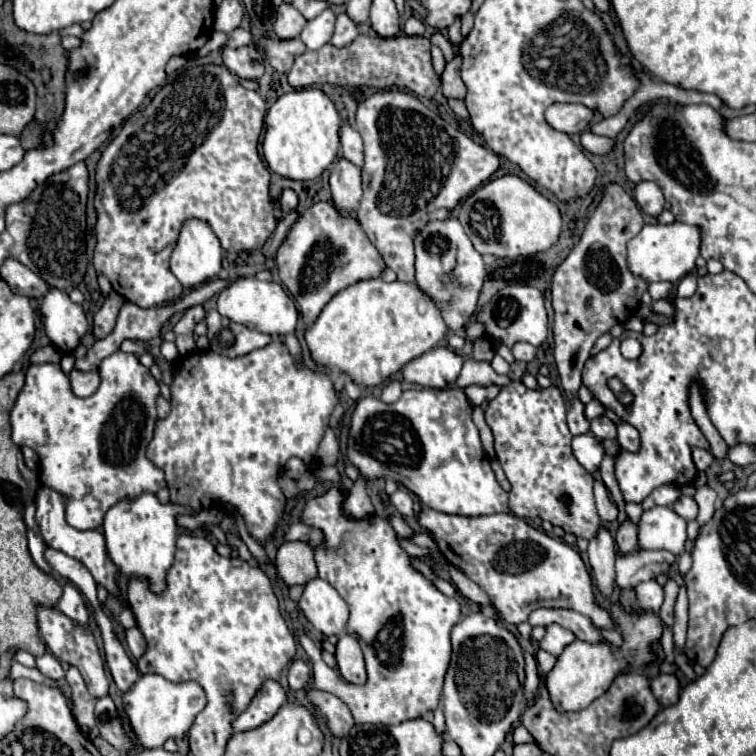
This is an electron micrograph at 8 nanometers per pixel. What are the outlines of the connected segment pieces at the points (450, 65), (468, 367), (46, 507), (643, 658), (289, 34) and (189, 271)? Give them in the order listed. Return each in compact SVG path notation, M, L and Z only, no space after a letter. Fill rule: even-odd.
M455 56L451 62L447 62L445 72L441 74L441 90L445 98L459 98L463 100L467 94L467 88L461 80L461 58Z
M469 358L463 364L463 370L459 374L459 378L455 380L457 386L467 388L471 384L479 384L479 386L489 386L489 384L499 384L505 386L509 384L509 376L499 376L489 362L477 362L473 358Z
M41 488L39 494L37 494L37 514L35 514L35 520L41 528L41 536L45 540L47 546L55 548L55 550L61 550L65 552L67 556L79 560L89 572L91 576L95 578L95 582L99 586L103 586L111 596L119 598L121 596L121 590L119 590L119 584L117 584L117 566L113 564L113 560L107 556L107 544L105 544L105 536L99 532L99 530L75 530L71 528L67 522L65 522L65 502L63 498L51 490L51 488Z
M619 602L609 610L613 618L615 630L619 630L623 644L613 646L611 642L585 642L575 640L571 642L563 654L557 658L555 668L547 674L547 690L557 710L561 712L575 712L587 708L595 698L603 696L611 686L611 680L619 676L625 668L641 668L651 664L651 642L657 642L663 634L663 622L659 620L657 612L627 612Z
M283 2L277 10L277 22L275 22L275 34L279 38L297 38L305 26L305 18L299 10L293 8L293 4Z
M185 220L179 240L171 254L171 272L177 276L177 280L185 288L195 288L201 282L213 278L221 270L221 258L223 258L223 248L215 232L211 232L211 226L205 220Z

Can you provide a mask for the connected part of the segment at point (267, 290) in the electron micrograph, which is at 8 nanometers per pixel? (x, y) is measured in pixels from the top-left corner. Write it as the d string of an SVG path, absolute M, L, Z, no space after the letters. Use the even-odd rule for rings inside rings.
M257 278L237 280L229 288L225 288L217 298L217 310L233 322L239 322L247 328L253 328L253 330L259 330L259 332L265 332L271 336L291 334L295 330L297 318L299 318L293 300L289 298L289 294L283 290L281 284L261 282Z

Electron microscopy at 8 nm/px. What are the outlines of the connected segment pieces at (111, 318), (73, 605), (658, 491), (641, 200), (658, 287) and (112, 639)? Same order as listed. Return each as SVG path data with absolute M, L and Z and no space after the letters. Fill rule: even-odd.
M111 294L105 300L103 308L93 318L93 334L97 338L105 338L107 334L111 334L111 330L115 326L115 320L117 320L117 314L119 314L119 308L123 306L123 302L125 302L125 298L119 296L119 294Z
M71 582L65 584L63 596L59 598L57 608L59 608L63 614L67 614L71 620L77 620L79 624L87 626L89 610L87 610L85 600L83 600L83 596L81 596L81 592L79 592L79 588L77 588L75 584L71 584Z
M665 484L665 486L655 488L655 490L647 496L647 500L643 500L641 504L643 504L645 510L649 510L649 508L653 508L653 506L671 506L679 496L681 496L681 492L679 492L677 486Z
M643 180L635 186L635 200L639 208L649 216L657 216L663 210L663 202L665 202L661 188L649 180Z
M651 282L649 294L653 300L663 300L673 294L673 284L671 282Z
M101 610L95 612L95 620L99 624L99 630L101 630L101 636L105 642L105 660L107 660L109 672L111 672L117 688L121 692L127 692L135 684L135 680L139 678L139 670L135 668L135 664L129 658L123 644L117 640L113 626L111 626L111 620Z

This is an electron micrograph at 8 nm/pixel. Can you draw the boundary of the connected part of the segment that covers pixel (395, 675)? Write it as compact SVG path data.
M331 486L323 494L305 502L301 512L301 522L323 532L323 542L313 548L315 562L319 568L319 578L325 580L341 594L349 604L349 634L357 634L365 664L367 664L367 684L353 686L345 692L335 692L349 708L357 724L375 724L375 726L395 726L411 718L419 718L429 710L439 706L439 696L443 688L443 676L451 660L451 628L459 624L461 610L455 598L447 598L435 588L435 584L415 570L411 556L399 544L399 536L393 526L373 514L371 518L347 518L343 512L345 492L341 486Z

